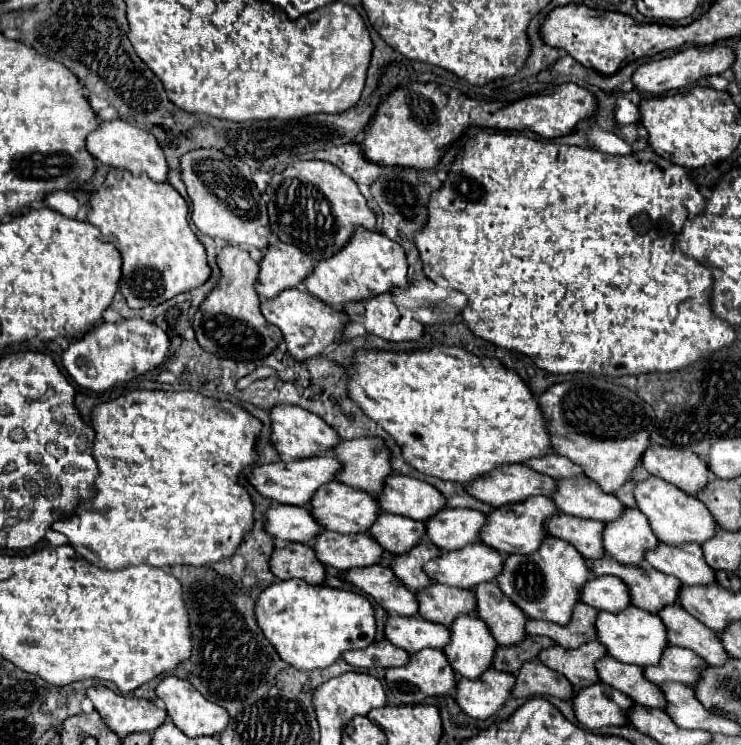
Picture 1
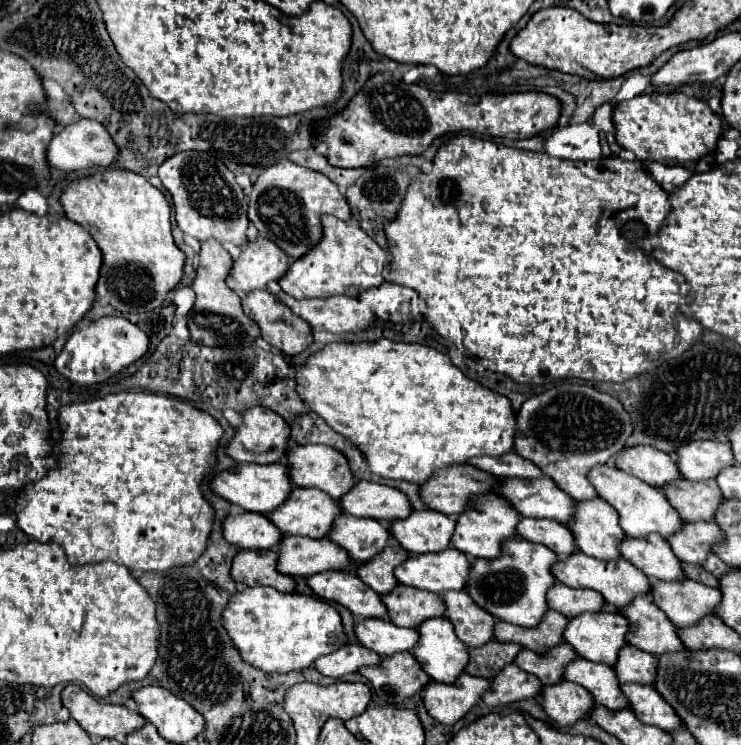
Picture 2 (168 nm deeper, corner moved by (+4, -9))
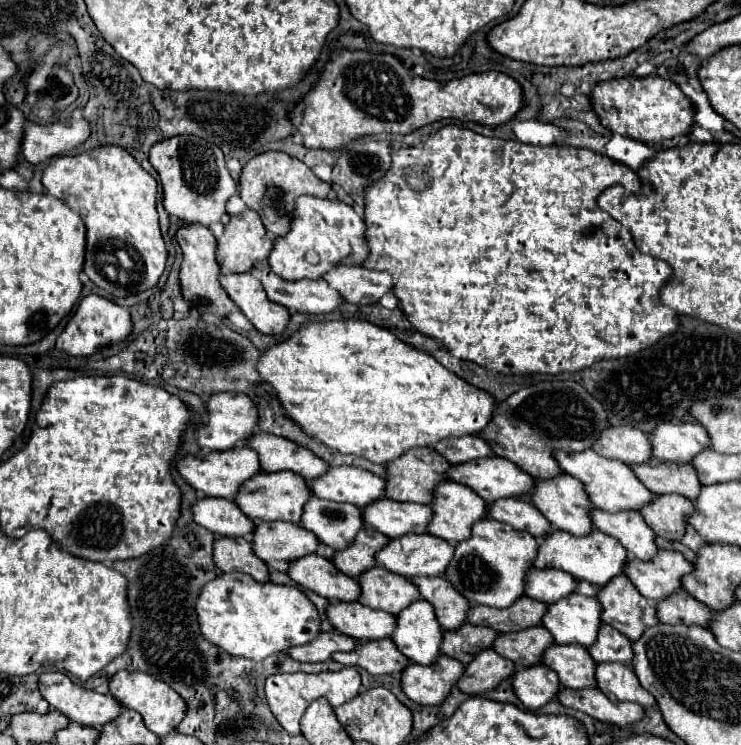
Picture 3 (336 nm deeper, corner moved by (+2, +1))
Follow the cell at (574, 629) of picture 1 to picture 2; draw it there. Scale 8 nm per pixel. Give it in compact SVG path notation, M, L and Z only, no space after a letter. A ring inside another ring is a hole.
M549 610L547 616L543 616L543 622L539 622L539 626L533 628L523 628L497 620L493 638L499 642L515 642L535 652L545 652L563 640L561 634L565 626L567 626L567 618L555 610Z

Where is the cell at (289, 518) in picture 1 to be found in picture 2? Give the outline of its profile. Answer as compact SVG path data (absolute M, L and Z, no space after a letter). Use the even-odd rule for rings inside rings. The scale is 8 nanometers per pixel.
M235 510L223 520L223 538L241 550L267 550L275 548L283 534L267 520L265 514Z

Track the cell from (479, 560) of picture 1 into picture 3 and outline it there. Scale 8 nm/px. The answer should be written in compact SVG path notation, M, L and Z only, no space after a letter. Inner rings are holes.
M425 534L425 536L401 536L397 540L391 540L377 556L377 564L387 568L389 572L401 574L405 578L413 578L413 576L445 576L445 568L451 564L453 560L453 546L437 536Z

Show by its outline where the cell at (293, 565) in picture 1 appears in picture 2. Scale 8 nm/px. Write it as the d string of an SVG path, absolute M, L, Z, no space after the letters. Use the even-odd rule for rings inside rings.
M241 550L233 558L231 578L233 582L245 586L273 586L279 592L295 592L293 578L277 572L275 564L275 550Z

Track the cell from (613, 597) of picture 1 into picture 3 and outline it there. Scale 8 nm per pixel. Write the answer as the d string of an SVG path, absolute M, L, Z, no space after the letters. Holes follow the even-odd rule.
M545 568L545 570L533 570L529 572L529 588L527 588L527 596L541 600L545 604L553 604L573 592L577 592L577 578L571 576L569 572L563 570L553 570L553 568Z

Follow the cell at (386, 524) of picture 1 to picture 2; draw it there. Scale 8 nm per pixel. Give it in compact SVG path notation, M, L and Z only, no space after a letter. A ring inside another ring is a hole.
M343 514L335 520L327 538L347 550L351 560L367 562L387 546L391 534L387 526L373 518L351 518L349 514Z

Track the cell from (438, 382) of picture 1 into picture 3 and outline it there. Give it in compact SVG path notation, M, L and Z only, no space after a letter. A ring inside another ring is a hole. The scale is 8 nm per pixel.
M357 318L303 324L289 340L269 348L257 370L275 388L289 418L307 434L341 454L361 456L375 464L389 464L411 448L431 446L445 438L477 436L491 424L495 412L495 400L489 392L471 386L429 352L419 352L389 330Z

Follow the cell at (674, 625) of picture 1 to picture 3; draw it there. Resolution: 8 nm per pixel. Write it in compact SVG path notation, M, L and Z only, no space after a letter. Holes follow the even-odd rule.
M621 574L601 588L597 600L603 606L601 620L623 632L629 640L639 640L645 628L659 624L657 608L637 592L633 582Z

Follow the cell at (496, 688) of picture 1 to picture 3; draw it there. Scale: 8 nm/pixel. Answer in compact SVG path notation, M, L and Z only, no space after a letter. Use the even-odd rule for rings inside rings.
M441 656L433 666L409 664L403 674L403 690L419 704L439 706L449 698L463 672L465 666L449 656Z

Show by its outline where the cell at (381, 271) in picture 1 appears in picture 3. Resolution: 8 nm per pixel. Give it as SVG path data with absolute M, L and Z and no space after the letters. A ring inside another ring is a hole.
M301 196L297 198L297 208L289 234L275 240L275 248L269 254L269 266L283 280L317 280L339 264L363 266L367 256L369 244L365 238L365 222L353 210L353 206L347 206L337 198L323 200L315 196Z

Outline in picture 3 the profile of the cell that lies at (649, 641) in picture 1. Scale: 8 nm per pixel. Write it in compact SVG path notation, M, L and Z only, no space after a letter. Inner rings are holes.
M581 594L567 596L557 604L551 604L543 616L543 626L553 634L557 644L595 644L601 628L603 608L595 598Z

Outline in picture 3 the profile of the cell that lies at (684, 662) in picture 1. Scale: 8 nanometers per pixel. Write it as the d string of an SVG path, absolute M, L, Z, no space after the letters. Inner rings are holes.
M603 624L597 644L589 648L589 654L599 664L601 662L631 664L633 662L633 642L625 634L617 632L615 628L609 628L609 624Z

